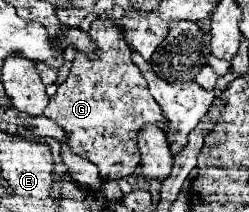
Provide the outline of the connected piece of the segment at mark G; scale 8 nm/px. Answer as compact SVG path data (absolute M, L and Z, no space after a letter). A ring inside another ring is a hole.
M94 20L90 36L98 46L96 58L90 60L82 54L74 58L66 82L50 98L44 116L68 132L68 144L74 154L96 164L102 178L118 180L134 174L140 164L138 134L142 126L156 124L164 132L168 128L164 128L164 112L160 112L144 76L130 58L130 48L122 32L112 22Z

